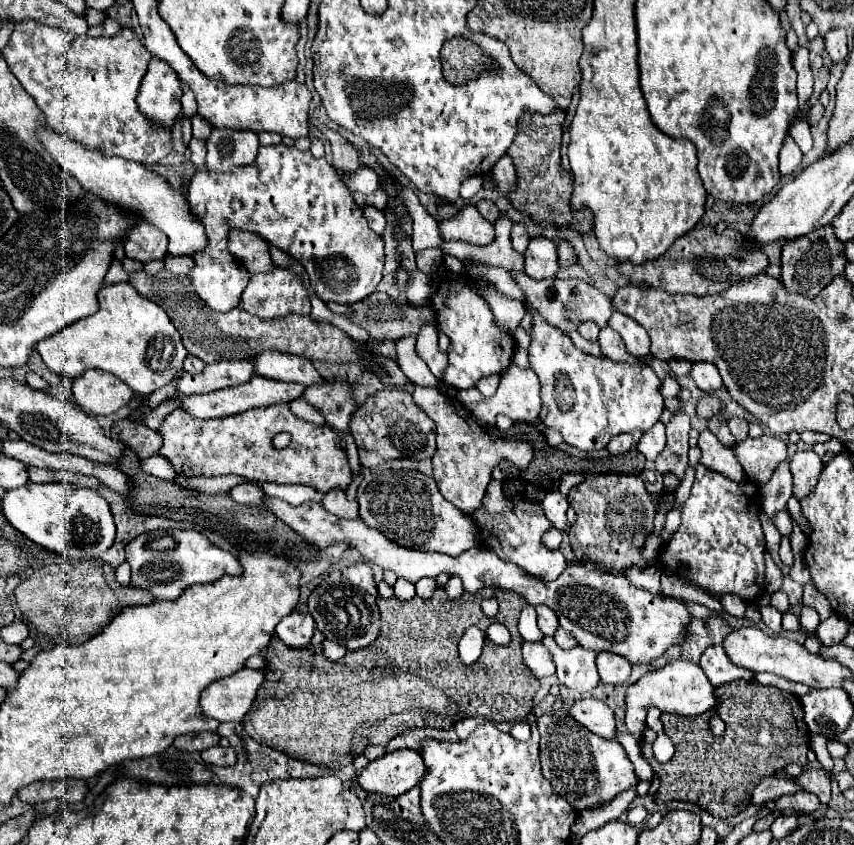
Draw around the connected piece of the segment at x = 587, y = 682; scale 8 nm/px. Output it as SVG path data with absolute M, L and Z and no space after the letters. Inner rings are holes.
M542 637L542 643L548 647L548 651L554 657L556 665L556 675L558 681L578 693L590 693L592 689L598 687L600 677L598 669L594 665L596 653L584 647L574 647L574 649L560 649L552 637Z

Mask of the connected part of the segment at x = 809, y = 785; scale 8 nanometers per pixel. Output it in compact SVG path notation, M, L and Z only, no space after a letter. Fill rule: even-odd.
M806 769L802 775L792 777L792 781L796 785L802 785L804 791L810 791L810 793L818 795L822 805L828 805L828 801L830 801L830 777L828 777L826 771Z

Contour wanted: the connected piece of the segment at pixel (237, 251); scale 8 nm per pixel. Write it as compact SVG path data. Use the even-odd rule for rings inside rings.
M230 229L228 231L228 249L248 269L250 275L272 267L268 243L250 231Z

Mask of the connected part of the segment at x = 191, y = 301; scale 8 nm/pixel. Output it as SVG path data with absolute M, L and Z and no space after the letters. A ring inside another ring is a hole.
M144 267L132 271L128 283L142 297L166 309L170 321L182 335L182 343L186 345L188 353L202 359L206 365L218 363L218 361L230 361L230 359L256 357L258 353L264 353L264 349L278 349L280 353L304 355L310 361L322 361L322 363L332 363L332 365L334 363L362 365L362 359L356 353L354 343L346 333L330 325L318 325L310 317L288 313L286 317L262 321L246 313L242 307L234 307L228 313L218 313L214 309L208 309L206 303L202 303L200 297L194 295L192 287L188 285L188 279L180 281L176 277L170 277L170 279L148 277Z

